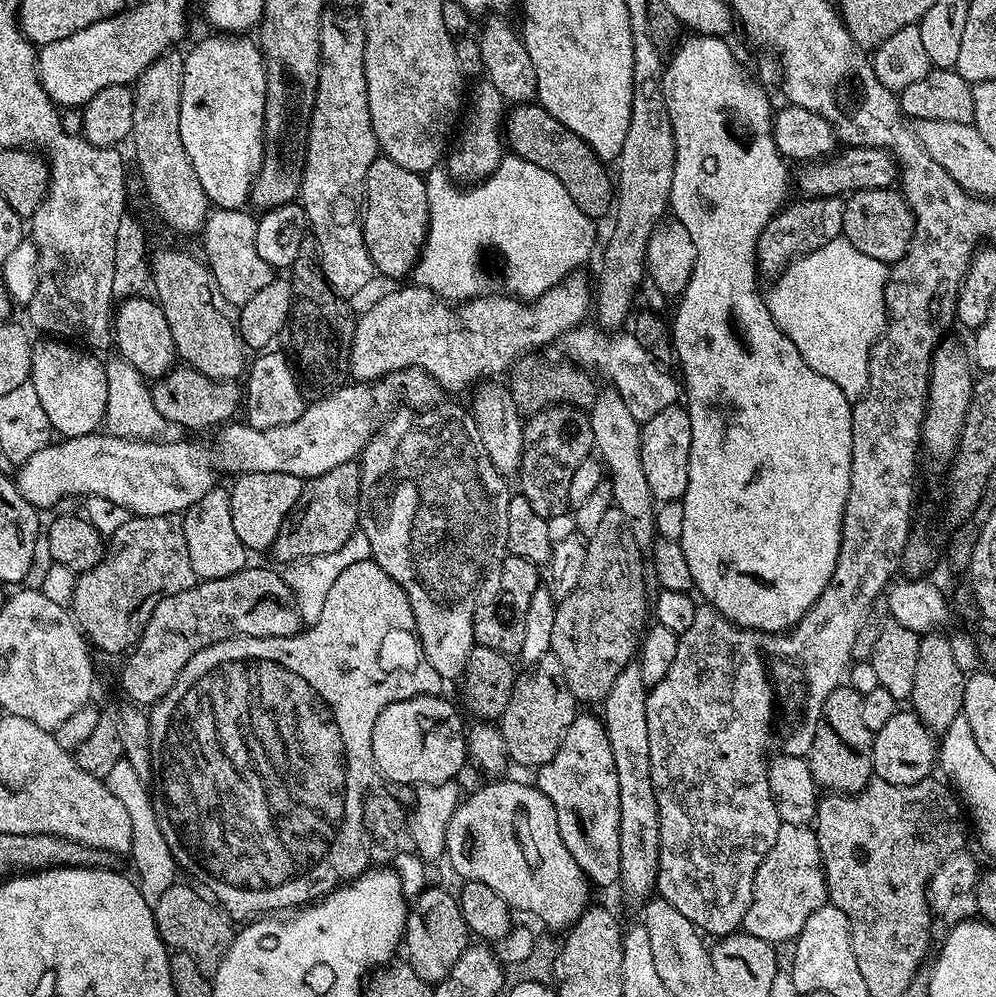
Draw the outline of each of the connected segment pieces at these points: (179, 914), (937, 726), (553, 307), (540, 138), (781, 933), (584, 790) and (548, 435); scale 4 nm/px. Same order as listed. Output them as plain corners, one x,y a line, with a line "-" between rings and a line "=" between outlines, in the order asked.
174,883
170,890
166,890
166,894
162,894
162,898
155,900
156,925
169,949
190,954
190,958
194,958
194,963
198,965
198,970
212,978
215,977
218,966
222,966
228,947
232,945
234,924
207,895
199,896
191,888
193,885
188,884
=
933,630
920,637
918,650
918,670
914,670
914,690
910,697
911,711
928,727
933,734
941,734
947,730
954,718
962,715
964,706
965,672
954,662
952,641
946,635
939,636
=
573,274
567,276
562,283
556,284
551,290
544,296
541,296
531,302
525,302
519,298
513,298
511,295
503,294
504,296
487,296
487,294
481,294
476,297
475,300
469,300
461,303
459,306
453,307
451,303
445,302
436,295
435,292
430,291
428,288
421,288
419,286
411,286
412,288
400,288
397,292
388,292
381,298
377,304
372,304
364,313
359,313
356,329
354,330
354,338
352,339
352,349
350,350
350,358
348,359
350,365
351,375
360,382
371,382
373,380
379,380
385,376
388,376
392,372
401,372
404,368
420,368
426,374
430,374
436,380
436,383
440,385
441,389
447,390
448,388
452,392
460,392
463,388
468,388
475,382
479,376
488,376
484,378
496,378
499,372
507,373
509,369
515,365
516,361
522,356
526,356
535,353
536,348
540,348
543,344
548,344
551,340
559,341
563,338
572,328
579,328
585,323
584,320
587,316
590,316
590,309
594,304
594,288
588,280
581,274
=
539,102
517,104
507,113
506,123
502,128
506,144
515,155
526,162
534,162
534,166
542,166
562,186
566,186
566,194
574,198
574,206
582,210
582,214
599,218
613,211
614,180
603,161
588,149
588,144
578,138
562,122
558,122
=
781,823
774,846
770,846
762,866
758,866
743,931
773,946
780,946
783,940
795,941
802,926
806,926
806,918
826,903
829,903
828,887
815,831
802,824
=
577,715
575,722
566,730
562,742
558,746
558,754
550,758
535,773
534,783
554,806
554,814
558,818
558,830
562,834
562,842
566,850
578,862
585,876
593,885
608,888
620,879
620,847
618,846
618,774
614,770
614,758
610,750
608,735
604,729
603,719
592,716
=
570,404
552,405
541,412
529,417
524,424
524,445
522,446
522,462
518,473
520,480
519,491
534,506
537,514
542,514
546,521
555,521
555,516
560,516
564,511
570,508
568,502
568,491
570,490
570,481
574,479
574,470
582,466
584,459
594,452
594,434
591,419
587,413
580,412
576,407

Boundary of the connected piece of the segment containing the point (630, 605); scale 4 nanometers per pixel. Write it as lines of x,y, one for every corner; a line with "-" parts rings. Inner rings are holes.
612,507
606,510
606,518
604,524
596,531
596,535
587,541
588,553
586,554
586,566
582,566
582,578
578,582
578,586
572,591
570,597
570,605
572,604
572,612
565,612
565,610
558,610
554,619
554,632
551,655
558,658
558,662
564,668
564,677
570,686
570,690
576,695
577,701
588,704
599,705
606,698
606,694
610,694
610,686
614,686
614,678
618,678
618,674
622,674
622,670
627,664
633,663
634,657
641,651
642,637
646,631
646,625
650,620
650,596
644,593
644,568
646,572
646,564
640,561
642,556
641,549
637,548
634,538
628,529
626,518
622,514
622,510
618,507

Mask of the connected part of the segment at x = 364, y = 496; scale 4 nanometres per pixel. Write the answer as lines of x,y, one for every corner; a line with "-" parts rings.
447,402
439,406
429,407
427,410
420,410
417,416
407,416
404,410
397,411
385,423
384,427
372,437
367,447
364,448
359,457
360,465
360,522
362,536
368,539
368,548
371,559
375,560
402,590
406,590
406,598
410,598
410,606
414,610
414,622
416,623
416,633
420,635
422,650
426,650
426,658
430,658
430,666
438,670
441,681
459,681
463,677
467,667
468,659
476,644
474,638
474,614
478,597
476,591
480,588
480,583
484,580
484,575
491,568
499,569
506,559
508,543
506,542
506,506
510,489
509,481
498,470
494,470
494,462
490,462
490,454
486,454
486,446
482,446
482,434
478,434
476,417
471,411
455,408

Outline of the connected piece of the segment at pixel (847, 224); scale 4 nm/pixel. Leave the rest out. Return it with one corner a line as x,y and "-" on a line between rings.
894,188
851,193
844,202
843,239
848,240
856,250
887,264
893,264
905,256
913,238
915,226
913,214
903,195

